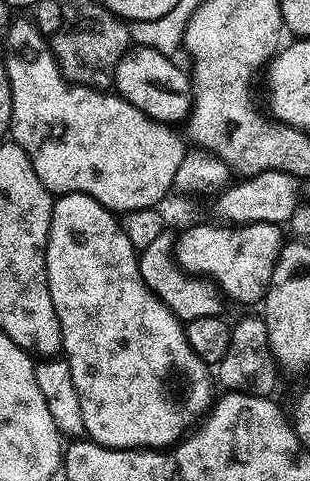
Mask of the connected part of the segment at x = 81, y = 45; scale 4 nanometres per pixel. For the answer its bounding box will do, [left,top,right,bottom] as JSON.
[48,20,132,92]

